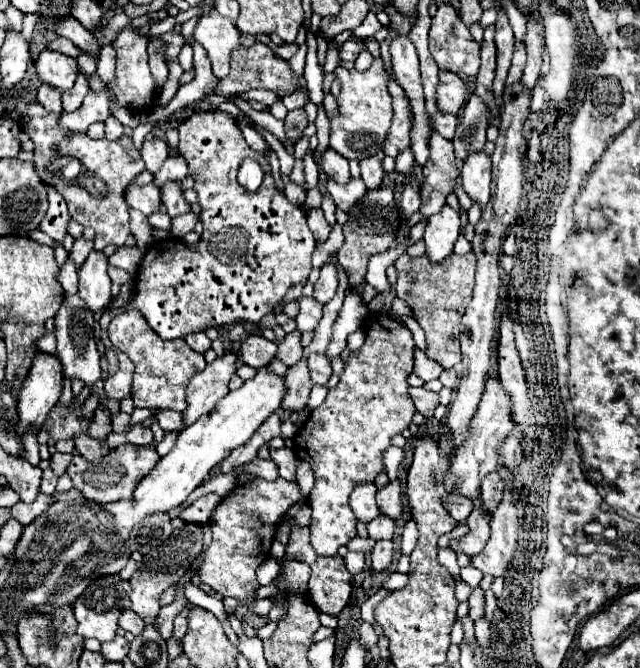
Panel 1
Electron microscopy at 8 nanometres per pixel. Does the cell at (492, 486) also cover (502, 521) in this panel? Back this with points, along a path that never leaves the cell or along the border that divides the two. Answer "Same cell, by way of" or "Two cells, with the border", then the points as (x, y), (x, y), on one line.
Two cells, with the border (491, 513), (493, 513), (499, 507), (500, 501), (503, 501), (504, 496), (504, 482), (503, 479), (500, 479), (500, 474), (496, 471)

